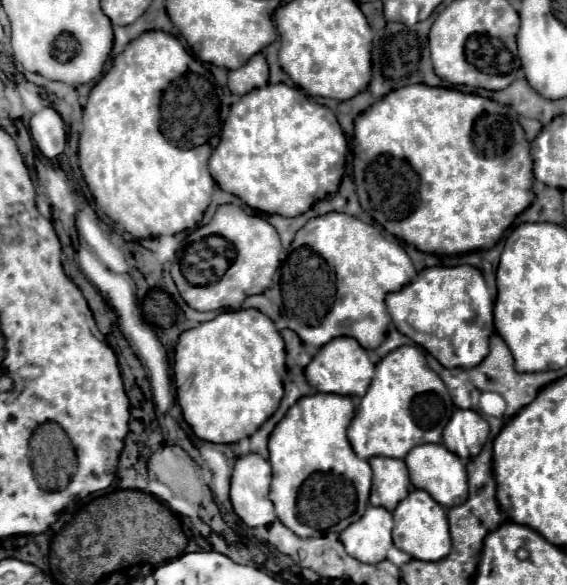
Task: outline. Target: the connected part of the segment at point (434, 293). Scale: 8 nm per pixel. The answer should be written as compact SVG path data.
M427 267L401 291L387 295L387 309L397 331L421 345L443 367L475 367L489 351L493 299L477 267Z

